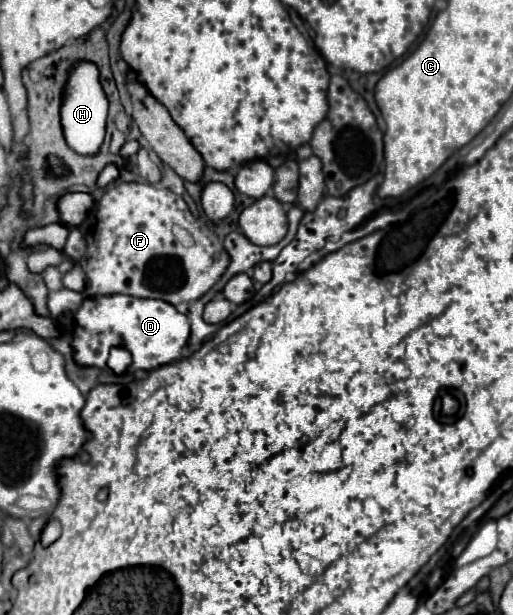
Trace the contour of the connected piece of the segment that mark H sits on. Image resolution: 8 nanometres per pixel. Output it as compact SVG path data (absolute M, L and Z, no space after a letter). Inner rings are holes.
M80 62L72 68L70 80L66 84L64 100L62 100L62 126L66 142L78 154L96 154L106 132L106 114L108 114L108 100L98 80L98 68L90 62Z

